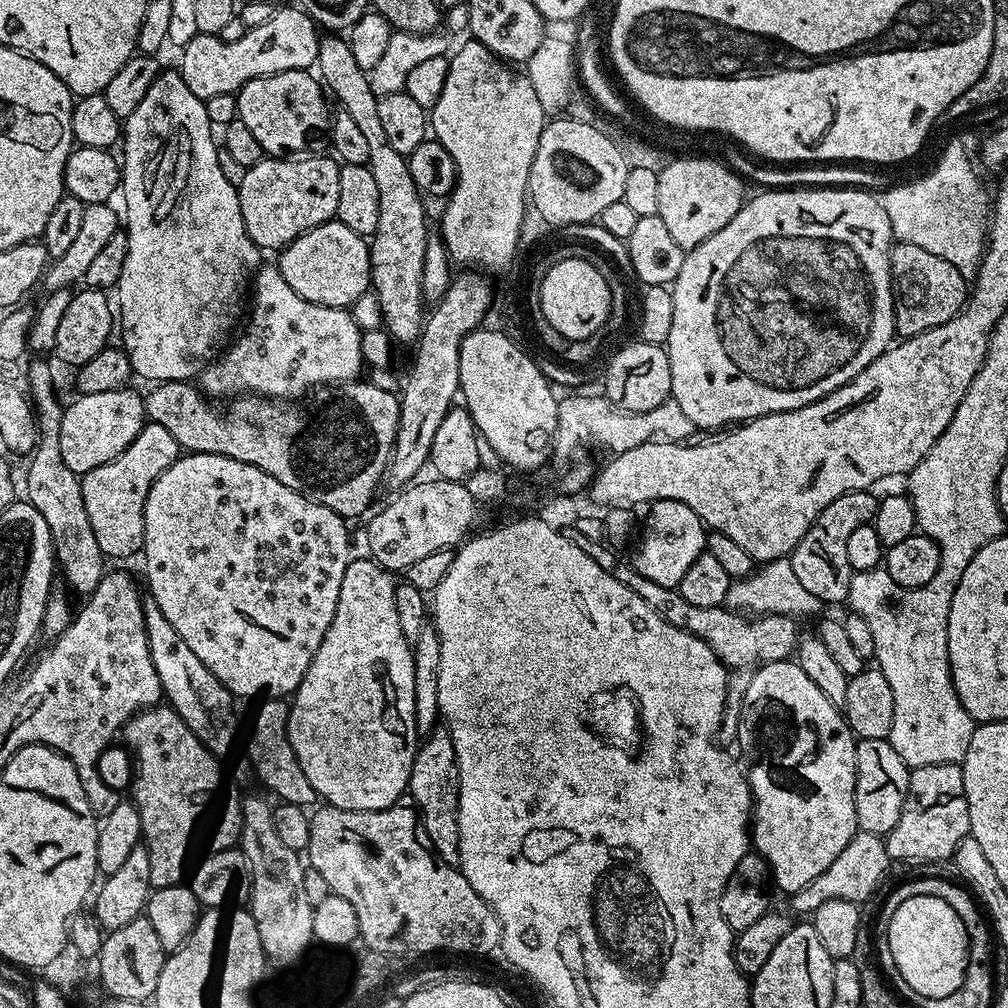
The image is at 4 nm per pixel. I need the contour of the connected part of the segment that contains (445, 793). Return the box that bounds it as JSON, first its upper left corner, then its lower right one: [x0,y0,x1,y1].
[407,726,460,865]

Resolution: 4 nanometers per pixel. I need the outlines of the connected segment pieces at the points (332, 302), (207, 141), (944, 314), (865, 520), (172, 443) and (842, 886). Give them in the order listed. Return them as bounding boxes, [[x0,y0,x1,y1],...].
[[278,218,372,308],[115,70,261,382],[890,242,970,338],[790,490,878,605],[80,422,182,560],[790,831,890,914]]

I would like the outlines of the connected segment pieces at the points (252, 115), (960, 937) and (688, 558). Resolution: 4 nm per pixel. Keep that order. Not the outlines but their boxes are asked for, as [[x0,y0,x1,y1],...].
[[235,70,330,157],[886,896,968,998],[632,499,706,588]]

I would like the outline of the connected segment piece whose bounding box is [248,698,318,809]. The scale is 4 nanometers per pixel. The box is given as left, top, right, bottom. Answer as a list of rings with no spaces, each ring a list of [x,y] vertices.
[[[268,698],[256,712],[252,720],[252,737],[248,740],[248,752],[252,755],[252,764],[260,775],[260,780],[273,792],[277,801],[285,804],[297,804],[307,809],[308,804],[315,805],[318,797],[314,786],[306,778],[306,773],[294,754],[294,746],[290,746],[288,737],[289,701],[284,698]]]

